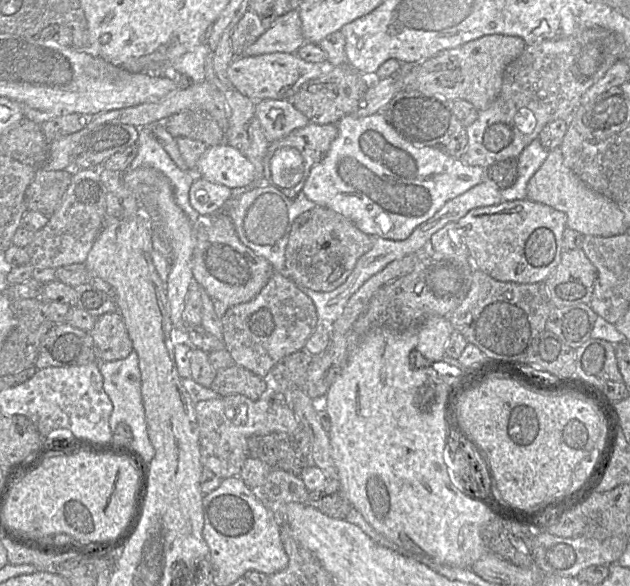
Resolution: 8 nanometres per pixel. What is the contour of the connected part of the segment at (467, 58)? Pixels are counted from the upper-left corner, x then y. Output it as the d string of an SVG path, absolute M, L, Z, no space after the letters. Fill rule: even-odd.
M486 35L456 48L440 51L419 63L402 64L397 73L401 73L404 90L420 91L442 97L447 101L465 100L480 111L486 109L499 95L505 68L523 52L526 46L525 41L517 36Z

